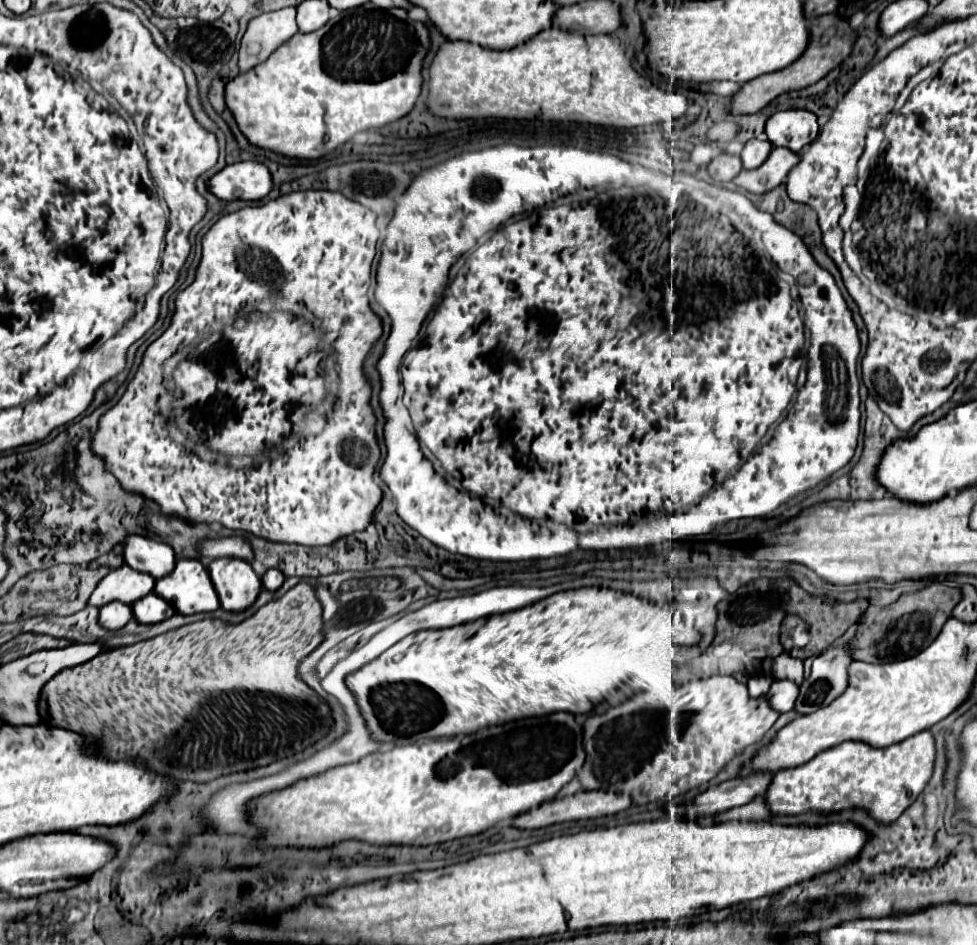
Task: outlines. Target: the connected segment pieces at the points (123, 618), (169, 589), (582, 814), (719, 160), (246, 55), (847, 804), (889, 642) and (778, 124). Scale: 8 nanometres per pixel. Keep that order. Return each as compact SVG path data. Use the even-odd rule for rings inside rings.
M109 602L99 608L99 624L105 630L119 630L133 618L131 606L125 606L121 602Z
M177 560L175 568L157 580L155 592L169 600L179 614L213 612L219 608L209 572L199 560Z
M591 790L579 792L573 796L551 800L543 808L533 808L529 814L521 814L515 818L513 826L517 828L545 828L559 822L571 820L589 820L599 816L617 814L631 806L631 796L607 790Z
M721 152L719 156L715 156L709 164L709 174L715 182L729 182L741 170L743 170L741 158L733 156L733 154L727 154L727 152Z
M281 8L253 18L239 48L239 68L247 72L265 62L281 44L299 32L295 8Z
M929 730L885 748L869 748L867 742L847 740L801 766L779 770L765 800L775 814L797 814L799 810L833 812L859 806L869 810L877 820L889 824L925 790L933 776L933 768L935 738Z
M931 584L923 590L903 594L891 606L869 606L861 616L861 626L853 644L853 658L863 662L893 662L895 658L911 658L925 650L937 636L939 628L951 616L951 608L961 600L961 588L949 588L945 584ZM939 598L939 600L935 600Z
M809 110L775 112L765 126L765 134L773 146L785 146L801 152L819 132L817 116Z

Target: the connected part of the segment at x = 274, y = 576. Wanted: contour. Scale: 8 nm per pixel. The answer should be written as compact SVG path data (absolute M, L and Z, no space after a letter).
M271 568L271 570L267 570L265 574L263 574L263 586L267 588L267 590L277 590L281 584L283 584L283 580L285 580L285 576L283 576L283 572L279 572L277 568Z

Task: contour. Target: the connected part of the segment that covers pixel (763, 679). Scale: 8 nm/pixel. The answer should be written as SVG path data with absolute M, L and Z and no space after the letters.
M751 676L749 682L747 682L749 694L751 696L763 696L763 694L767 694L771 682L773 682L771 676Z

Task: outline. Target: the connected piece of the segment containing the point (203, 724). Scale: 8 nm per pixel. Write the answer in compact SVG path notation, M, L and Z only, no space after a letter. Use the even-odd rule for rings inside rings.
M299 582L295 588L287 590L281 598L267 602L253 616L249 616L247 620L243 620L243 622L239 622L235 626L227 624L227 622L223 622L219 618L205 618L201 622L187 624L187 626L181 626L181 628L177 628L173 632L155 636L151 640L143 640L143 642L137 642L137 644L131 644L131 646L113 648L109 652L103 652L103 654L95 656L89 662L83 662L83 664L73 666L73 668L65 668L63 672L55 674L45 684L43 692L45 692L49 714L53 718L51 724L99 740L101 748L103 748L103 754L107 758L113 758L113 760L143 758L153 770L169 774L169 776L173 776L177 780L211 782L211 780L215 780L219 776L225 776L225 774L253 770L253 768L259 768L259 766L267 766L267 764L271 764L275 760L293 756L293 754L303 752L305 748L313 746L323 736L327 736L327 732L335 724L333 718L331 718L331 706L317 692L313 692L311 686L307 686L297 676L297 666L301 664L301 660L305 656L309 656L323 640L325 640L325 634L323 634L323 608L321 608L321 602L317 598L317 592L307 582Z

